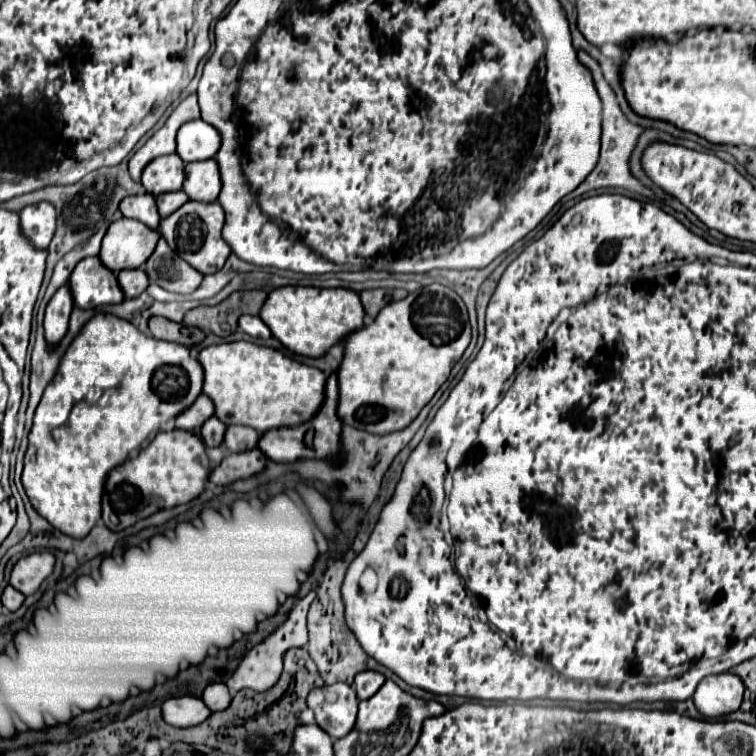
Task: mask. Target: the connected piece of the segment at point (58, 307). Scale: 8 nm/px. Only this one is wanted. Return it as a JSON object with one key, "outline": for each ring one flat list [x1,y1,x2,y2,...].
{"outline":[[62,286,50,300,50,304,46,306,46,316,44,316,44,336,48,346,56,348,60,344,60,340,64,338,66,330,68,330,68,318,72,312,72,296,70,296,70,288]]}

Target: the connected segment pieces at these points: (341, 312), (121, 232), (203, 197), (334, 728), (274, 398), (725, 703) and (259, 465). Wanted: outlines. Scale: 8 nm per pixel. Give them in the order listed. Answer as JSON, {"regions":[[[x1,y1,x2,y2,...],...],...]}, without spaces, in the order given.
{"regions":[[[282,286,268,294,262,306,260,318,270,332,290,350,302,356,324,356,334,344,342,344,344,338,356,328,364,326,364,308,354,290,348,288,314,288,314,286]],[[120,218,110,224,100,250,102,264,118,274,120,270,140,268,154,252,160,234,144,224,128,218]],[[214,158,186,164,184,192,196,202,214,202,220,194,220,170]],[[344,682,314,688,308,694,308,706,316,716,316,724,334,740,346,736,354,728,358,696,354,688]],[[252,342,214,344,198,354,204,368,204,394,212,398,216,416,224,424,242,424,260,434,274,428,294,428,312,420,324,402,326,374,300,364,280,350]],[[726,672,720,676,704,678,694,692,694,704,702,716,718,718,736,712,740,708,742,694,742,680,736,674]],[[258,448,248,450,248,452,240,452,240,454,228,454,222,460,222,464,212,470,208,480,218,486,228,486,236,480,250,478,250,476,264,472,266,464,268,464,268,458]]]}

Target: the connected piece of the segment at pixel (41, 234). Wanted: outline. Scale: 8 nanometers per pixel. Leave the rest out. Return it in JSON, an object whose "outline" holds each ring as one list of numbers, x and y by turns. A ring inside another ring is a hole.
{"outline":[[38,202,20,210,20,230,34,244,34,248,46,250,56,228,56,212,48,202]]}

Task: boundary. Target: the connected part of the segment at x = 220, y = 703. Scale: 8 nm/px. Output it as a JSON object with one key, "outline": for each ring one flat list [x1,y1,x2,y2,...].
{"outline":[[208,684,204,688,204,694,202,694,202,700,204,704,212,710,212,712,218,712,218,710,226,710,230,706,230,694,228,694,228,688,226,684]]}

